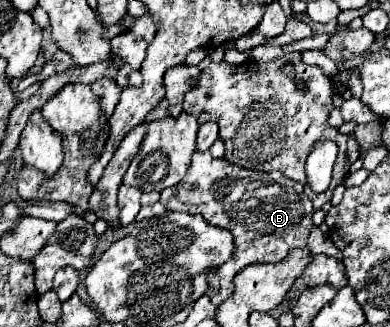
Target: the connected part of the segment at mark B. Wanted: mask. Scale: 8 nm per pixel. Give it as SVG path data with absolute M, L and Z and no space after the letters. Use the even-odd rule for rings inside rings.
M196 151L192 155L184 181L160 193L160 203L170 211L200 213L210 225L228 229L234 235L234 253L218 273L208 275L208 297L220 305L232 295L234 275L250 263L278 263L292 249L304 249L312 229L312 203L304 195L304 185L284 177L280 171L262 173L242 169L226 159L214 159L210 151Z

